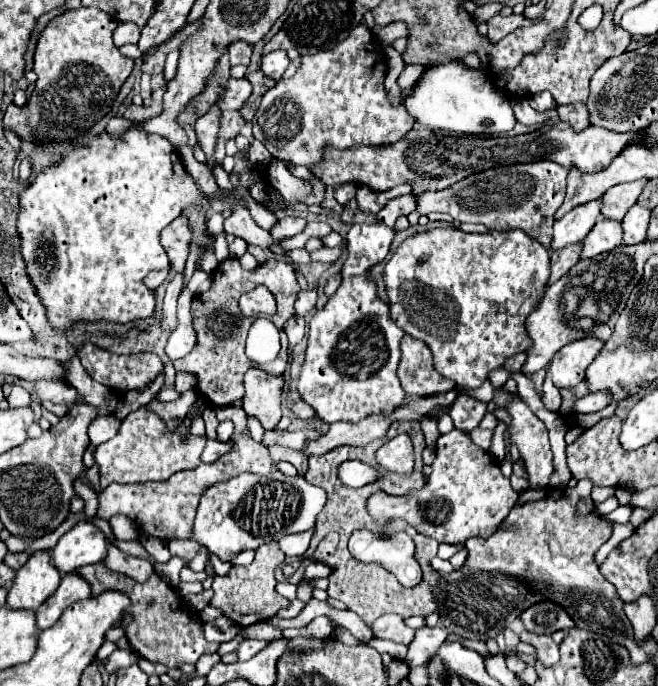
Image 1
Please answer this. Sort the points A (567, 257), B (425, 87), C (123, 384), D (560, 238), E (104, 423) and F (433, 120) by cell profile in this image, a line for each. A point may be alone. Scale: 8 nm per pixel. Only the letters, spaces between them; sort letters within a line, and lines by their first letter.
A
B F
C
D
E

